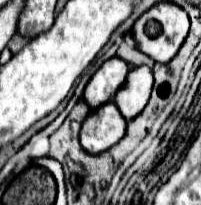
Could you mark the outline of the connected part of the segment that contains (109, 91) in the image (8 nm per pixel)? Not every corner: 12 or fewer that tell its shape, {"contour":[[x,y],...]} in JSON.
{"contour":[[104,61],[84,89],[84,101],[96,109],[112,101],[126,81],[128,63]]}

